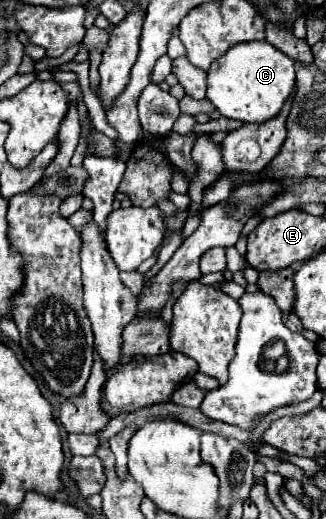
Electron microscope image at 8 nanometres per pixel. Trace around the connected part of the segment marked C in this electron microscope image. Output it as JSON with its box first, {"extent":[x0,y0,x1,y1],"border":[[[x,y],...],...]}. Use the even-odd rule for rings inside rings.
{"extent":[207,41,295,123],"border":[[[251,41],[245,45],[235,45],[225,53],[225,57],[219,57],[213,61],[207,73],[207,99],[217,107],[217,111],[223,117],[237,119],[243,123],[265,123],[273,117],[277,117],[283,109],[283,103],[289,99],[289,95],[295,89],[295,65],[293,59],[269,45],[267,41]]]}

